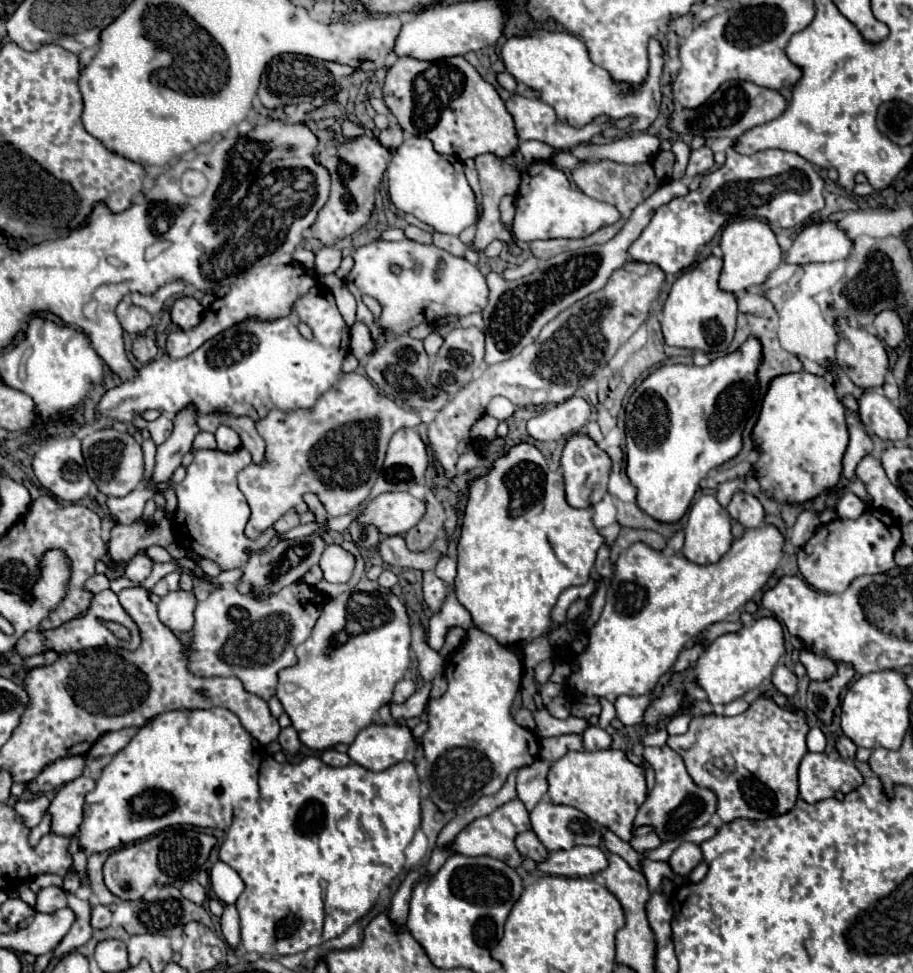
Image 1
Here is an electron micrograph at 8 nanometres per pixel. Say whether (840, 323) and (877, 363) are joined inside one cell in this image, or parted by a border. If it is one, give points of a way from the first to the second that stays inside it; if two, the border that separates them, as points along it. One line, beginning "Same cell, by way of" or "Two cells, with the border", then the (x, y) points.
Same cell, by way of (869, 352), (878, 362)

